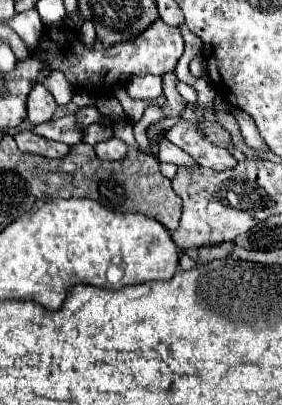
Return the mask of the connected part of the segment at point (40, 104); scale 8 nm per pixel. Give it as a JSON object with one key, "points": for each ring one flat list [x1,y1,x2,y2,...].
{"points":[[38,82,28,94,28,120,32,124,48,122,52,118,54,110,56,110,54,96,48,92,48,88,44,84]]}

